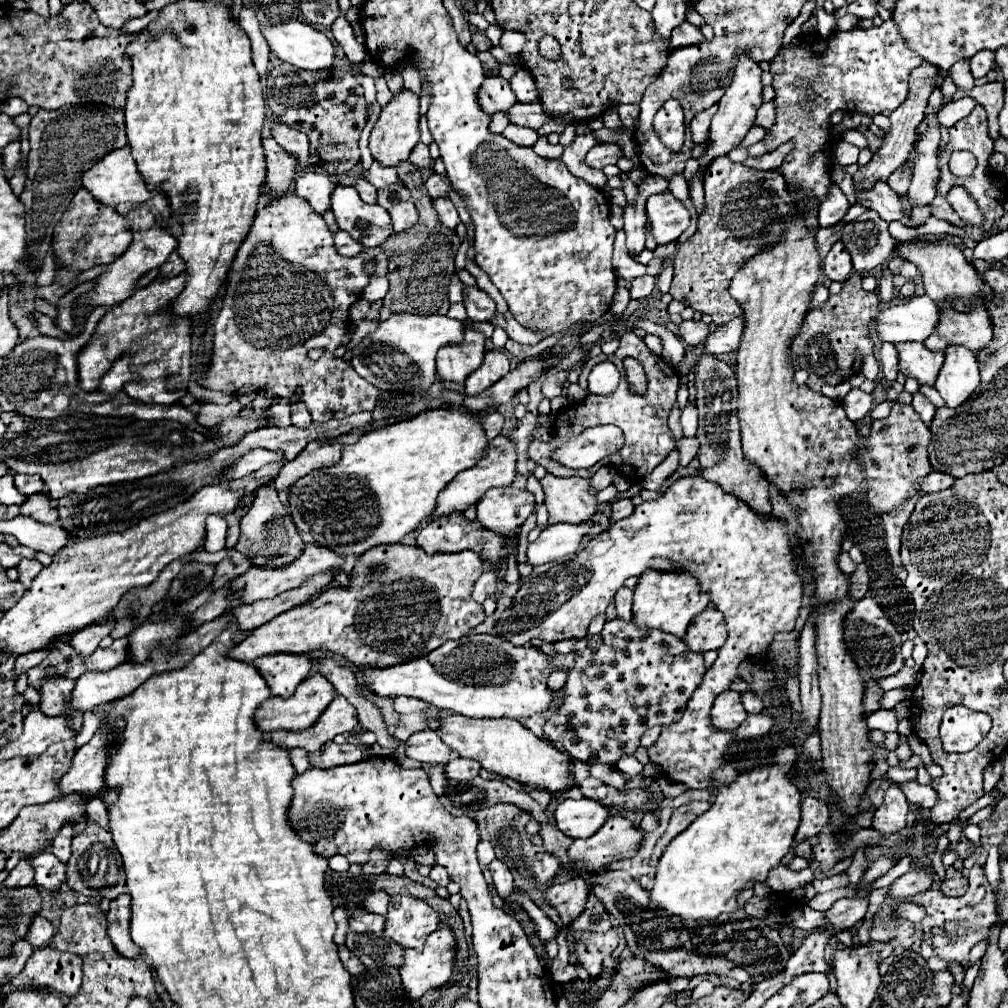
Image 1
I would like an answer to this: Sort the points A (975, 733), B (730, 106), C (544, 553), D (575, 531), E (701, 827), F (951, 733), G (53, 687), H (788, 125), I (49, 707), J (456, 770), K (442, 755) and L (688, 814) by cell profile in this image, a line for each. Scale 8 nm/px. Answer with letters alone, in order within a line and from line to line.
A F
B
C D
E
G I
H
J
K
L

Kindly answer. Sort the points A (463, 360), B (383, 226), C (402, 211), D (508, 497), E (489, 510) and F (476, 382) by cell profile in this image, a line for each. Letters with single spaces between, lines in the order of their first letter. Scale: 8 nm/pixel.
A
B
C
D E
F

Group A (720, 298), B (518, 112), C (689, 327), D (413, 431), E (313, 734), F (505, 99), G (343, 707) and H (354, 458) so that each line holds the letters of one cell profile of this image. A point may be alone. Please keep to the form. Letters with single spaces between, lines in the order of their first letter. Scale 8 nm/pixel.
A
B
C
D H
E G
F

